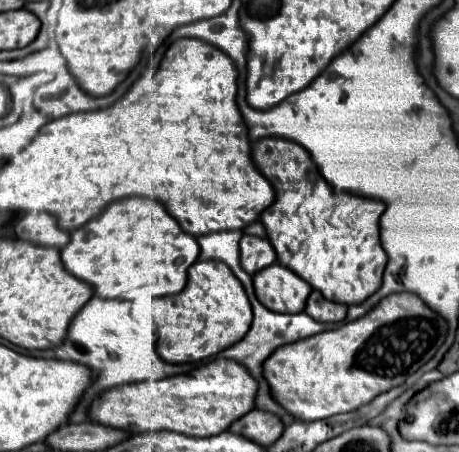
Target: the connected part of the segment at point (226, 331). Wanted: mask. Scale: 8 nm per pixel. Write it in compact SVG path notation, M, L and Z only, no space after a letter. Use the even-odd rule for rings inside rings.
M197 261L189 267L189 281L181 293L155 299L155 321L159 335L157 353L167 363L193 363L207 359L243 339L251 327L251 319L253 319L251 303L233 271L223 261Z

